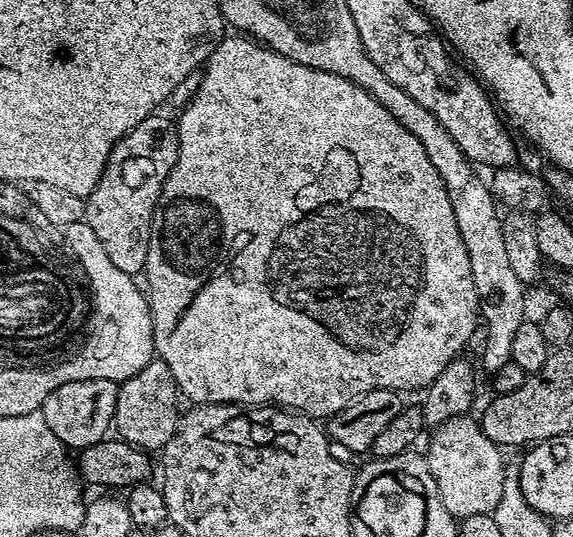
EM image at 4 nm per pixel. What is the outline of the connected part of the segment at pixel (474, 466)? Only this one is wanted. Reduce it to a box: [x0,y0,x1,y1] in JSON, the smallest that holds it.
[424,414,508,521]

